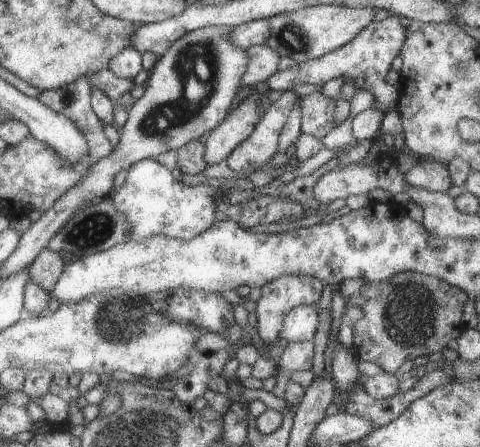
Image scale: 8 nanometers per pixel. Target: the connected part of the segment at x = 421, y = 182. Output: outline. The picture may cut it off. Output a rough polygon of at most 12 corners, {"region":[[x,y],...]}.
{"region":[[418,157],[404,173],[410,186],[445,192],[451,184],[446,165]]}

